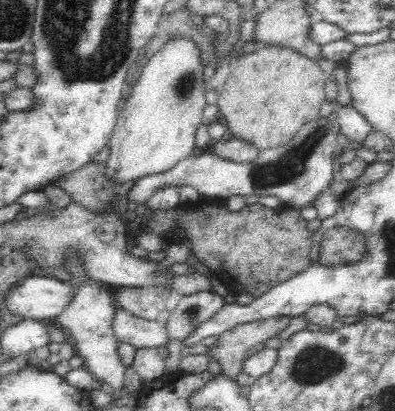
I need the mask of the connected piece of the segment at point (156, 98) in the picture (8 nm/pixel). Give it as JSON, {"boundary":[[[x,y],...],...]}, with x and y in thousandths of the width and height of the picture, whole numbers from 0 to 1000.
{"boundary":[[[438,92],[382,136],[332,231],[314,243],[276,341],[281,372],[263,426],[284,445],[309,453],[372,426],[418,423],[501,370],[496,314],[511,302],[511,270],[527,253],[504,129],[489,97]]]}

